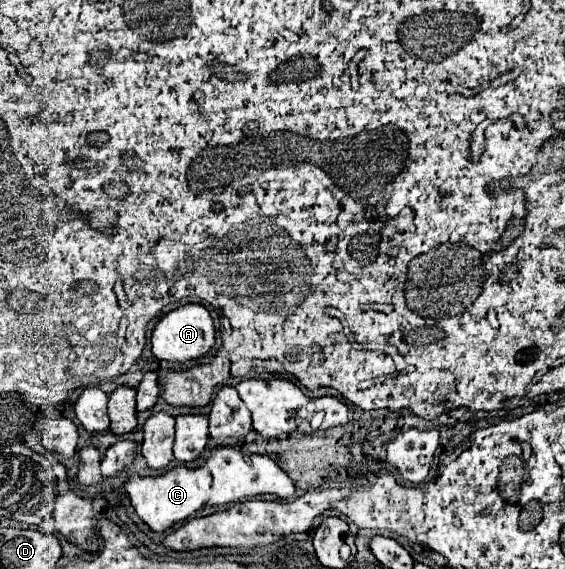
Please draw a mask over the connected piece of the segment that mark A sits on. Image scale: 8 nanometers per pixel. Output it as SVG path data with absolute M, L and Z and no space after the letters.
M186 303L178 309L172 309L170 313L162 315L160 321L154 325L152 331L152 353L158 359L168 359L168 361L190 361L206 355L210 347L214 345L214 325L208 309L198 303Z

